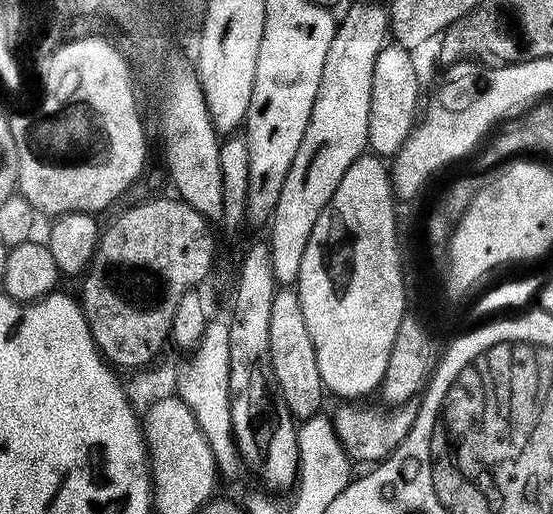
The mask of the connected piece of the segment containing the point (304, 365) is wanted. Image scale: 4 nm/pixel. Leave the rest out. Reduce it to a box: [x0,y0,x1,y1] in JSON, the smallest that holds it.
[269,285,325,421]

